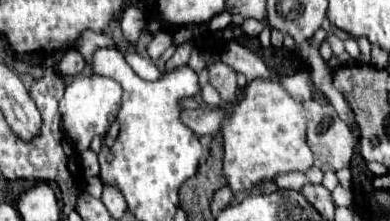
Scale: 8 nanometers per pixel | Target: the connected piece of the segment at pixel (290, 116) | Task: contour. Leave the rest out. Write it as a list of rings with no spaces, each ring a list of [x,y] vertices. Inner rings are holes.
[[[255,80],[245,88],[245,98],[237,102],[235,106],[229,106],[229,118],[221,126],[223,134],[223,174],[227,178],[227,184],[233,192],[245,192],[251,190],[263,182],[271,182],[281,174],[289,172],[307,172],[313,166],[313,152],[307,146],[305,140],[305,128],[307,128],[307,114],[301,102],[293,100],[281,84],[271,80]]]

